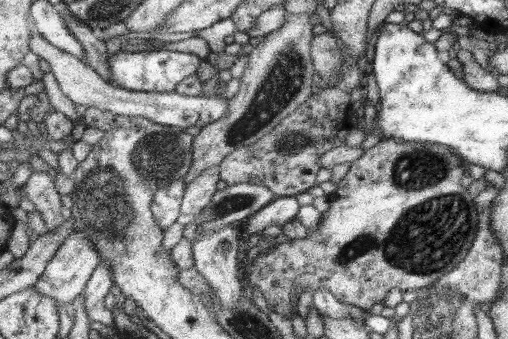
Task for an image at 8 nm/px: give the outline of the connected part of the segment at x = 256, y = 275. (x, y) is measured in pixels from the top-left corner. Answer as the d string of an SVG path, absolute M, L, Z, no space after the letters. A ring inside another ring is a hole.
M382 138L352 162L344 179L328 195L330 208L321 213L316 231L310 231L306 238L289 239L275 248L263 249L254 259L241 259L241 276L247 289L262 291L267 307L291 320L292 289L297 289L299 296L308 287L314 292L326 287L338 301L370 311L370 307L380 303L394 287L402 292L419 291L436 283L465 259L471 248L470 241L476 239L475 197L460 185L468 167L468 162L452 155L450 148L437 143Z

